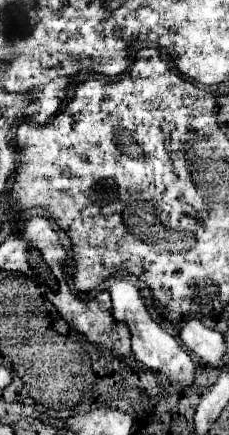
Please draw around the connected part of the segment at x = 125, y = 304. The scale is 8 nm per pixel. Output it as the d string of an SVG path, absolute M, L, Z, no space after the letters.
M118 276L118 278L112 280L112 290L108 290L108 292L110 292L112 304L114 304L114 310L112 310L114 318L126 322L130 332L132 332L132 352L136 354L136 360L144 368L150 368L150 370L156 370L160 374L166 374L168 378L172 378L174 382L178 382L182 386L192 386L194 384L196 364L192 362L188 352L184 352L184 348L178 344L178 340L174 336L170 336L164 328L160 328L152 320L144 300L142 300L140 288L130 278Z

